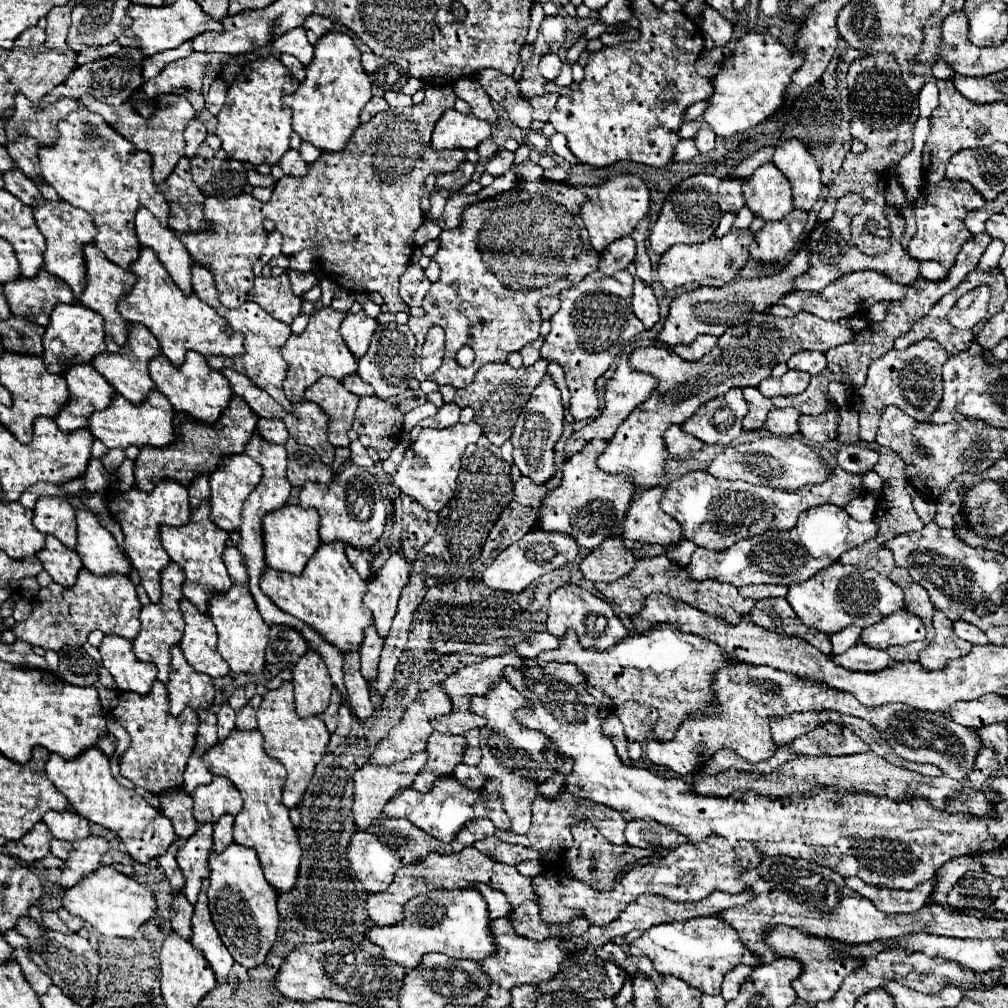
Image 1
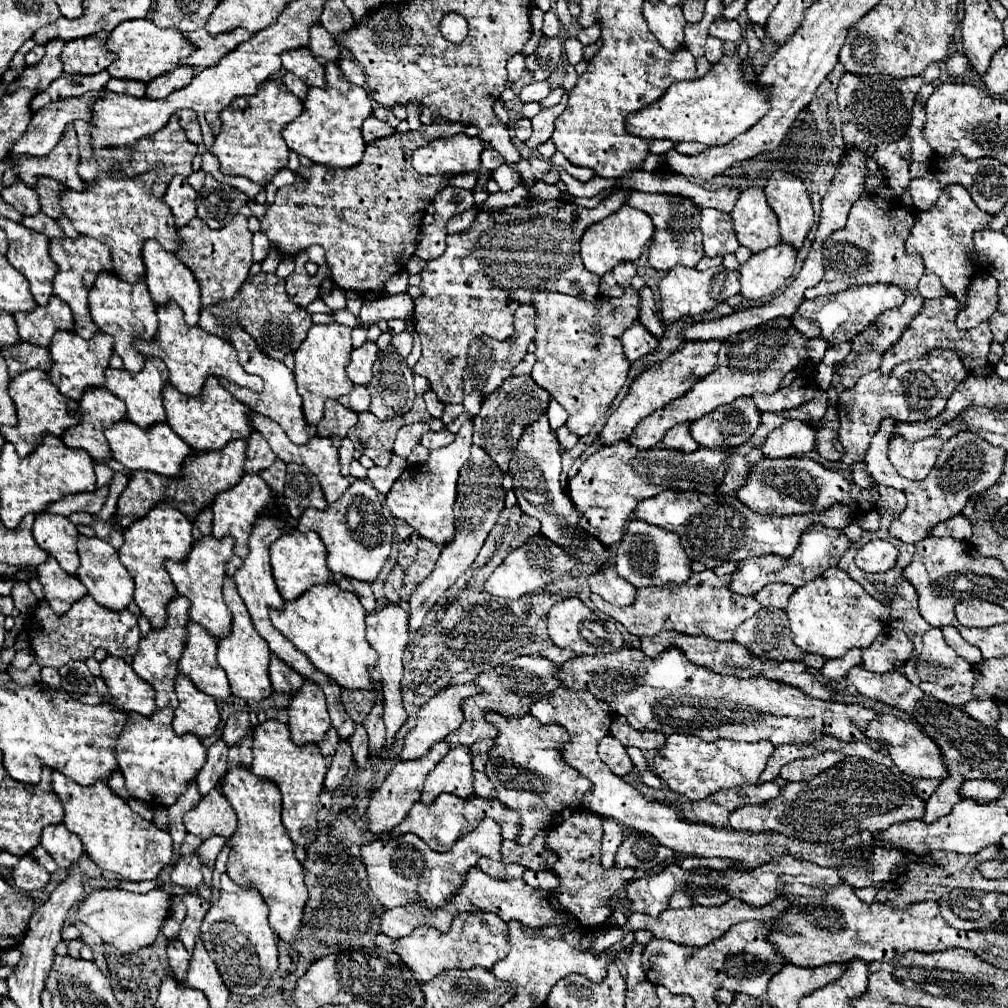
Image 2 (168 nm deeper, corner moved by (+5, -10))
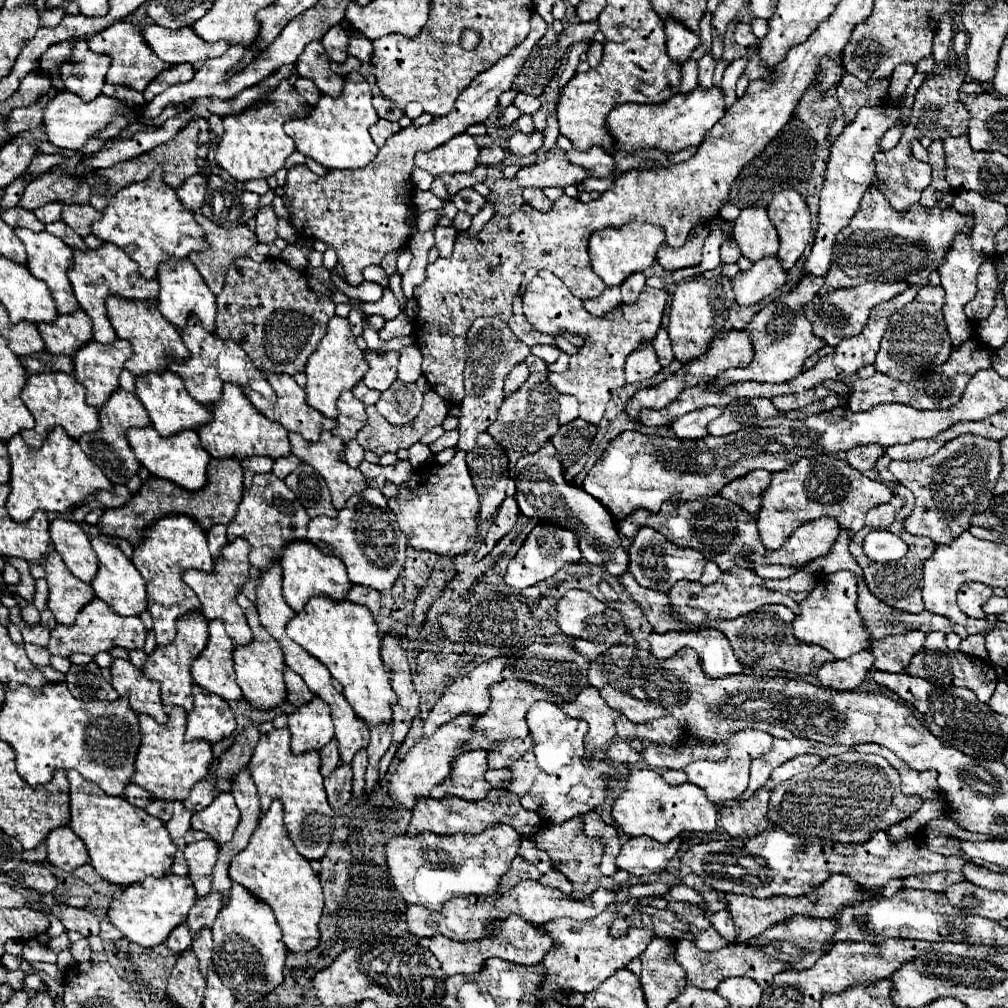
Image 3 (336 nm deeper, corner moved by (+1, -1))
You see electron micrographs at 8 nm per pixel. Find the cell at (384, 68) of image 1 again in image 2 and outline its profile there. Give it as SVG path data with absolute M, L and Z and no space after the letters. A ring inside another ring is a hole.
M343 59L343 61L339 61L339 67L341 67L343 75L345 75L351 83L355 83L355 85L365 85L365 75L363 75L361 67L359 67L355 61Z

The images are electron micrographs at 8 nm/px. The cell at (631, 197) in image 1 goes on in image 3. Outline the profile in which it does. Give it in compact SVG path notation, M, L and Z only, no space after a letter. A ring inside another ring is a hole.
M627 222L625 226L609 226L591 234L589 258L595 274L603 278L607 286L619 286L629 274L643 272L655 262L657 248L665 242L665 232L659 226L647 222Z

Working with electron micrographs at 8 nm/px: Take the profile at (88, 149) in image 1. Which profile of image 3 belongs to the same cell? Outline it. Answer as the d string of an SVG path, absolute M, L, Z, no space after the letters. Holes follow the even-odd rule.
M157 168L147 180L133 182L121 188L103 208L101 220L91 224L91 232L105 240L117 244L129 254L131 260L139 264L143 278L151 280L157 274L157 264L165 258L185 258L193 250L203 250L207 246L203 228L195 222L193 212L187 212L175 190L165 186L163 170Z

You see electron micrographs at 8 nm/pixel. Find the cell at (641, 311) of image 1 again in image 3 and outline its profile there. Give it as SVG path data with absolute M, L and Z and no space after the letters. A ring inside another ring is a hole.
M643 342L641 346L637 346L637 350L633 354L629 354L629 358L625 362L625 380L641 382L645 378L655 376L659 370L661 370L661 364L659 364L653 344Z

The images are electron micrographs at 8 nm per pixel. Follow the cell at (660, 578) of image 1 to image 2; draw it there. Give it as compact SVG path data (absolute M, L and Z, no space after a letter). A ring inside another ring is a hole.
M707 569L703 573L693 573L693 579L683 585L669 583L669 587L643 587L641 591L637 591L633 607L609 605L599 595L591 595L591 601L601 613L619 621L631 635L637 637L653 637L659 631L679 631L683 635L707 635L715 641L731 641L735 627L753 617L761 609L761 605L755 597L733 593L729 589L729 583L729 575L717 577Z

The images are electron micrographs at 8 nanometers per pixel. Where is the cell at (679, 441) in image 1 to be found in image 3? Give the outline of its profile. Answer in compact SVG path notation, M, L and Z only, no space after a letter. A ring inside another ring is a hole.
M705 406L699 410L693 410L681 418L677 418L671 428L675 432L677 438L681 440L695 440L695 438L705 438L707 436L707 424L711 420L715 420L721 414L723 408L715 408L715 406Z

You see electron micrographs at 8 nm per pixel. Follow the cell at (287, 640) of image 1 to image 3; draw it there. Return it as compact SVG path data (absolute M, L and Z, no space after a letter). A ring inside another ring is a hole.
M285 668L283 676L285 676L285 686L287 686L287 700L293 706L303 706L313 700L313 692L309 690L309 686L305 686L305 682L301 682L299 674L293 674L293 670Z

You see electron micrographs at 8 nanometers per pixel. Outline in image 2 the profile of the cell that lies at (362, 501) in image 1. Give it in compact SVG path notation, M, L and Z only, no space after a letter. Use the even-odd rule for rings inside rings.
M353 481L345 495L325 511L305 511L299 519L301 533L315 531L327 547L327 563L333 573L349 579L373 583L391 555L393 527L383 517L383 505L377 489L367 481Z

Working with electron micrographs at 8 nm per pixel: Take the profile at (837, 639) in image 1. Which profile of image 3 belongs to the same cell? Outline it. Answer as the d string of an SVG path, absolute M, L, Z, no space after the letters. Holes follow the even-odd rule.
M863 650L853 658L827 662L819 670L819 682L833 690L853 690L867 678L869 670L873 668L873 660L873 654Z

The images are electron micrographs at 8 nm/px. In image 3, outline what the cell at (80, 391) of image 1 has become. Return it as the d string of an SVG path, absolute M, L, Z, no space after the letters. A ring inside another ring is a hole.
M117 388L111 394L111 398L107 398L107 402L99 408L99 424L101 424L101 428L95 434L83 434L77 442L79 442L81 450L103 470L103 474L113 484L125 484L125 480L131 478L139 468L139 462L135 458L133 450L129 448L129 442L125 440L125 430L131 426L149 426L151 424L149 416L133 392L125 392L125 390Z

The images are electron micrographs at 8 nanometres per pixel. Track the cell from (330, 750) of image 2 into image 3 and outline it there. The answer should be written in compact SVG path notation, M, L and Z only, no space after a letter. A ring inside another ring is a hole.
M333 738L327 746L321 748L321 774L327 776L331 770L335 770L335 766L339 764L339 750L337 750L337 740Z

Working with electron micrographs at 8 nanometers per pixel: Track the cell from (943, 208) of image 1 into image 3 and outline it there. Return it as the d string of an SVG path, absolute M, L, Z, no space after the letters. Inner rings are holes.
M957 190L951 208L959 210L959 214L971 214L973 216L971 234L957 234L957 238L953 240L953 246L947 250L941 266L937 268L939 276L941 276L941 286L945 290L945 306L943 306L945 324L947 324L949 336L951 336L951 344L959 346L961 342L969 340L973 334L973 324L963 314L963 306L969 300L973 300L973 296L975 296L975 290L977 290L975 282L977 282L979 266L983 262L995 258L993 234L1007 224L1007 210L1005 210L1005 206L983 198L981 194L973 194L971 190Z

